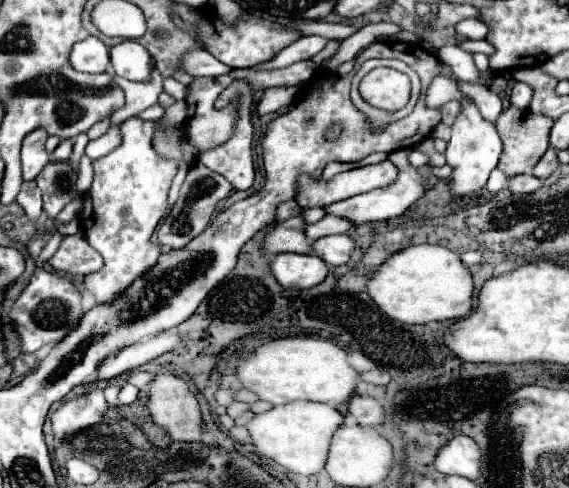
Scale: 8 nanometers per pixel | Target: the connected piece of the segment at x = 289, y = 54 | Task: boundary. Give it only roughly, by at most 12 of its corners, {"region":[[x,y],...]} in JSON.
{"region":[[305,36],[251,70],[277,70],[315,56],[329,40]]}

